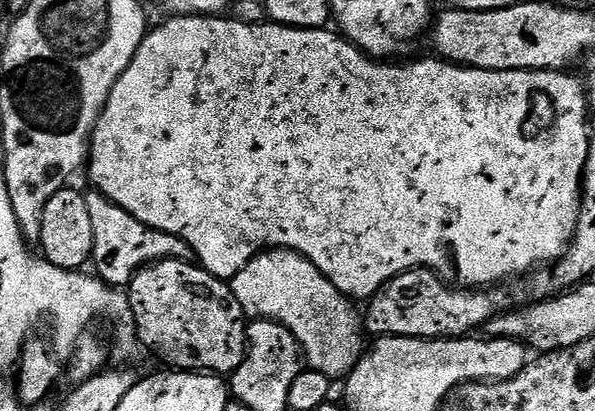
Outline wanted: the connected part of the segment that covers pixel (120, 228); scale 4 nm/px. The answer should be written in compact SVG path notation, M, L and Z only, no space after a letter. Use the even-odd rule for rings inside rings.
M100 192L92 193L85 194L87 208L91 211L91 224L95 227L91 266L96 277L105 285L114 288L128 287L138 270L168 258L180 262L194 261L193 250L181 238L171 236L162 230L151 229L147 224L135 220L135 216L131 216L123 208L119 208L119 204L115 204L110 198L105 198Z

